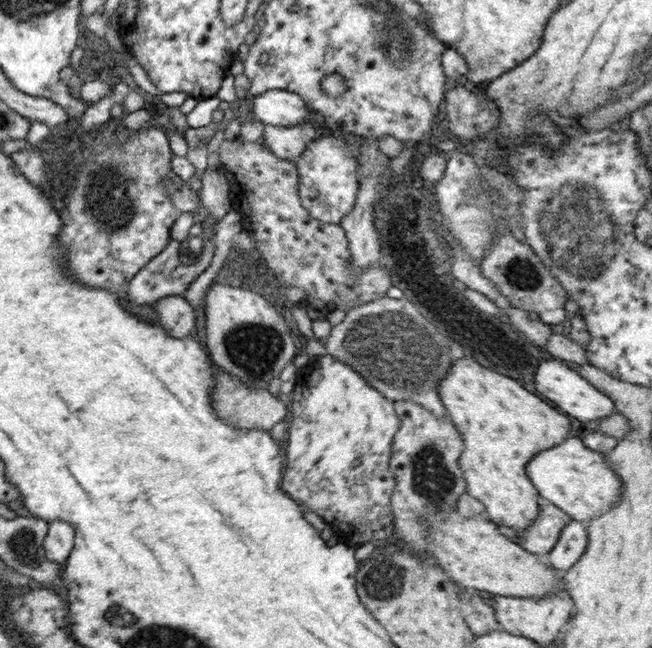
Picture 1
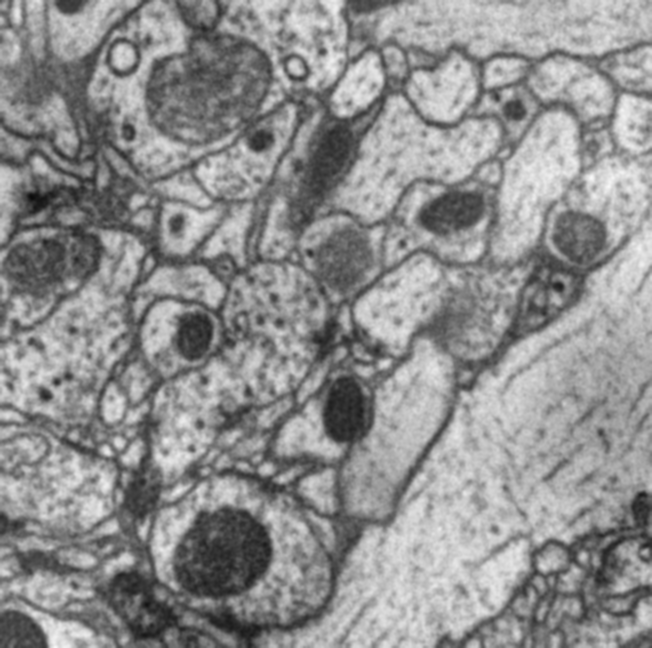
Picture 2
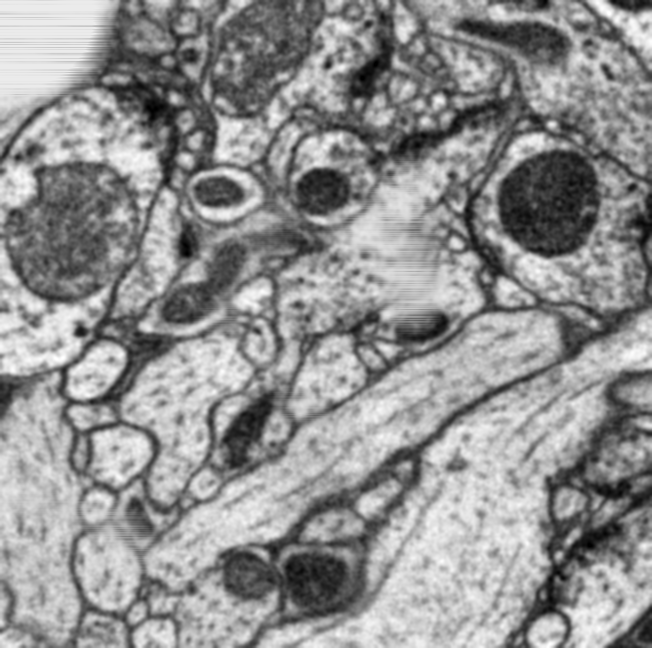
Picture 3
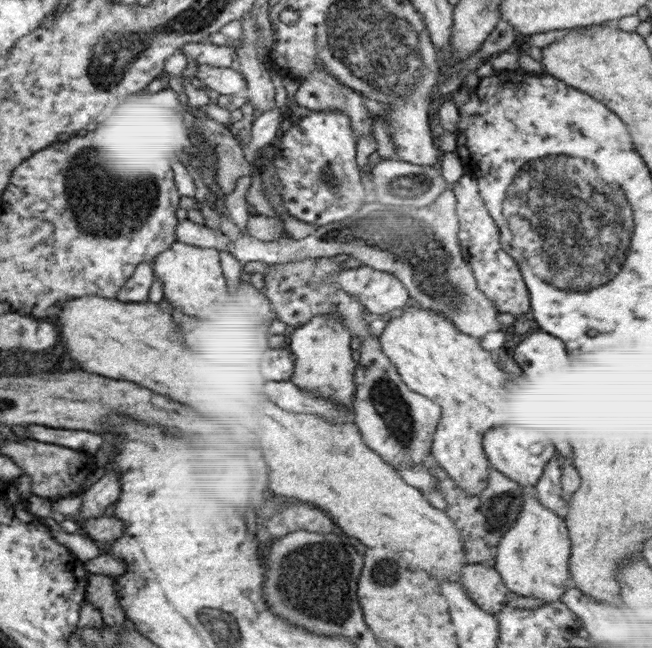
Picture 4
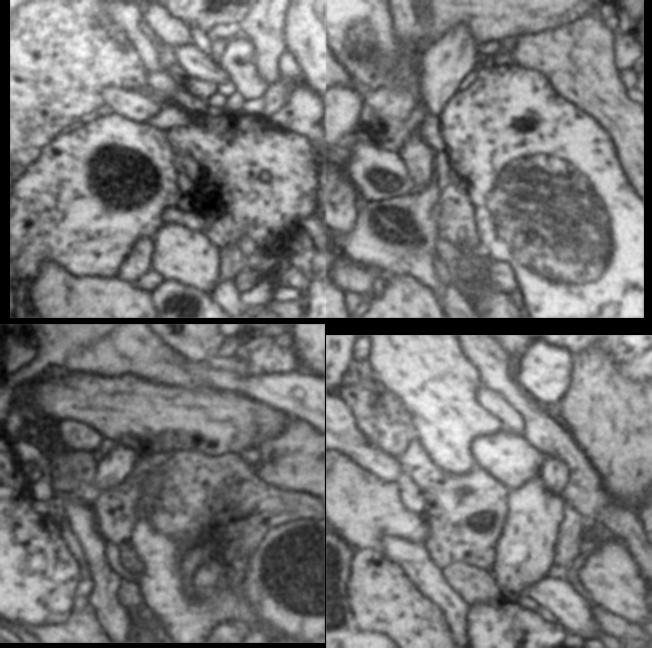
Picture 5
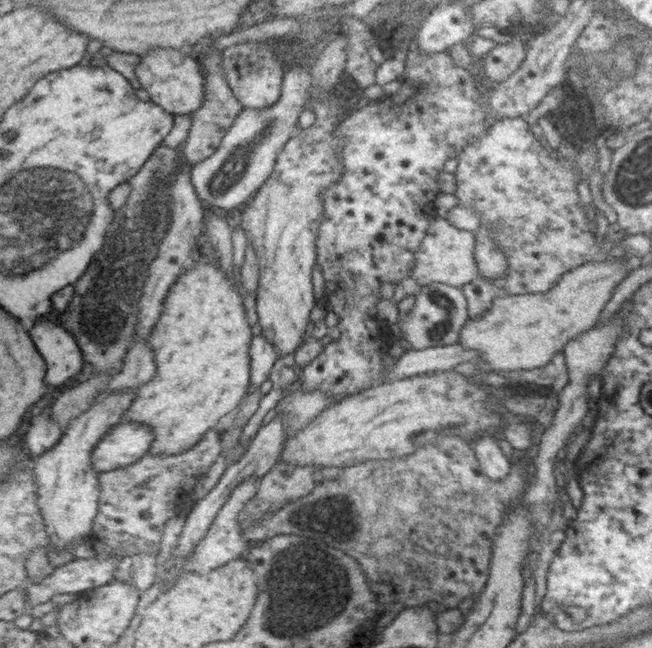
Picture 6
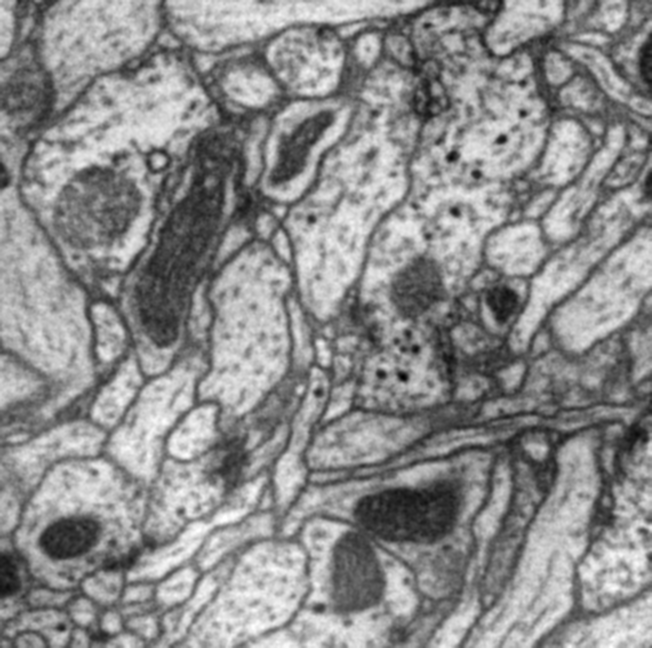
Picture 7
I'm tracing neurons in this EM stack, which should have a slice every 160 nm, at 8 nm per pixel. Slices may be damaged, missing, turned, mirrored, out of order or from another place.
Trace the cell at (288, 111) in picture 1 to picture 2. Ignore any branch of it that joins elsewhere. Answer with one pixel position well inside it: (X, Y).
(112, 406)

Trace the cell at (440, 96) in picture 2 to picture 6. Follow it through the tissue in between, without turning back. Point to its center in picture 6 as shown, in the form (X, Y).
(126, 442)

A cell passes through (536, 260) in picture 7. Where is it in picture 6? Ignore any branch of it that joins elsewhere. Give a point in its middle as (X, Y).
(446, 258)

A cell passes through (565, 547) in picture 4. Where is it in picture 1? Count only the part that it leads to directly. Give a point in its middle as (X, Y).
(541, 620)

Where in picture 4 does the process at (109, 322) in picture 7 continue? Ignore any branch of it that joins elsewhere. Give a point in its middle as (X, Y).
(545, 360)

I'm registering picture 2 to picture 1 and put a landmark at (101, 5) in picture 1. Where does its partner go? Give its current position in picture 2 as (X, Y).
(34, 584)

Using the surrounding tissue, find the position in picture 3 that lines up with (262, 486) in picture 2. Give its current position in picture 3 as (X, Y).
(487, 253)

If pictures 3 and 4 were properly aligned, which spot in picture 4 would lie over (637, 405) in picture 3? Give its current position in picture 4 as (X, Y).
(28, 417)

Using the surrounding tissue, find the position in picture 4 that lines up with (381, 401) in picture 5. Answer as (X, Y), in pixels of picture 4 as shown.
(381, 391)

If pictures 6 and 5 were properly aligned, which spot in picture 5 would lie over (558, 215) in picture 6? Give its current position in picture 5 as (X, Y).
(59, 189)

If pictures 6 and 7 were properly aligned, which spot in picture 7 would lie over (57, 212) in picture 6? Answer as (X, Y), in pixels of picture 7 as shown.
(112, 205)

